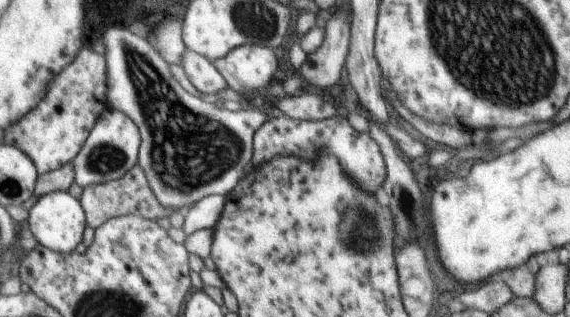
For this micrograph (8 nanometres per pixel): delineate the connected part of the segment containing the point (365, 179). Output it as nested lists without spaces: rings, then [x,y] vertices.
[[[285,115],[269,119],[254,133],[252,144],[254,166],[260,166],[272,157],[289,154],[314,160],[319,152],[327,148],[341,162],[350,179],[366,192],[375,195],[375,191],[383,185],[386,178],[386,165],[380,145],[369,133],[357,132],[347,118],[337,115],[323,121],[296,120]]]

